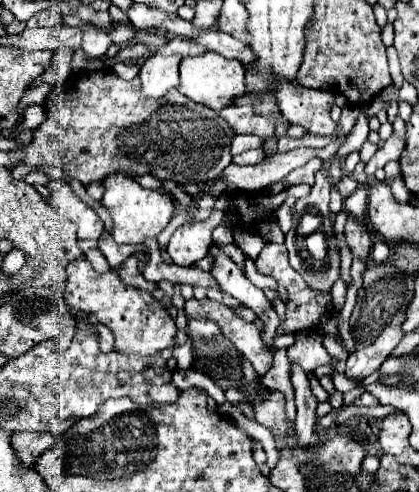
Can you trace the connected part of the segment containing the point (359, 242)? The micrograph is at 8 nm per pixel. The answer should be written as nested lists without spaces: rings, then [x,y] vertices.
[[[348,219],[346,229],[344,229],[344,237],[346,237],[352,257],[358,257],[366,263],[370,257],[370,245],[372,245],[370,235],[366,233],[366,225],[356,219]]]

